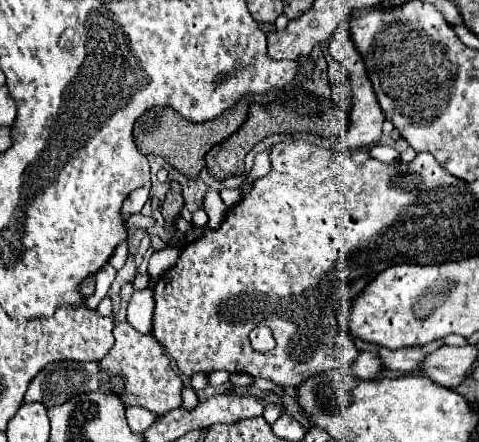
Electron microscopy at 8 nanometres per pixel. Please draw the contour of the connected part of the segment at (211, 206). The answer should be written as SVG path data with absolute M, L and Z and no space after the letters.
M209 191L209 193L205 195L205 207L207 207L207 215L209 215L207 227L209 227L209 229L217 229L217 227L221 225L221 221L225 219L227 211L229 211L227 205L221 201L219 193Z

